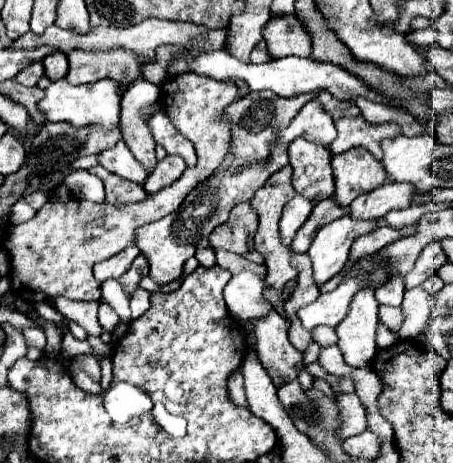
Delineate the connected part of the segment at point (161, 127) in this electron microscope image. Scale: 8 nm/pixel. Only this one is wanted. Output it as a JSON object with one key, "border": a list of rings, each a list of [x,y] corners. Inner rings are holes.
{"border":[[[160,110],[160,112],[152,114],[150,120],[148,120],[148,124],[152,128],[156,144],[164,146],[164,150],[168,150],[168,154],[182,156],[188,166],[194,166],[194,162],[196,162],[194,144],[174,128],[174,124],[166,116],[166,112]]]}

